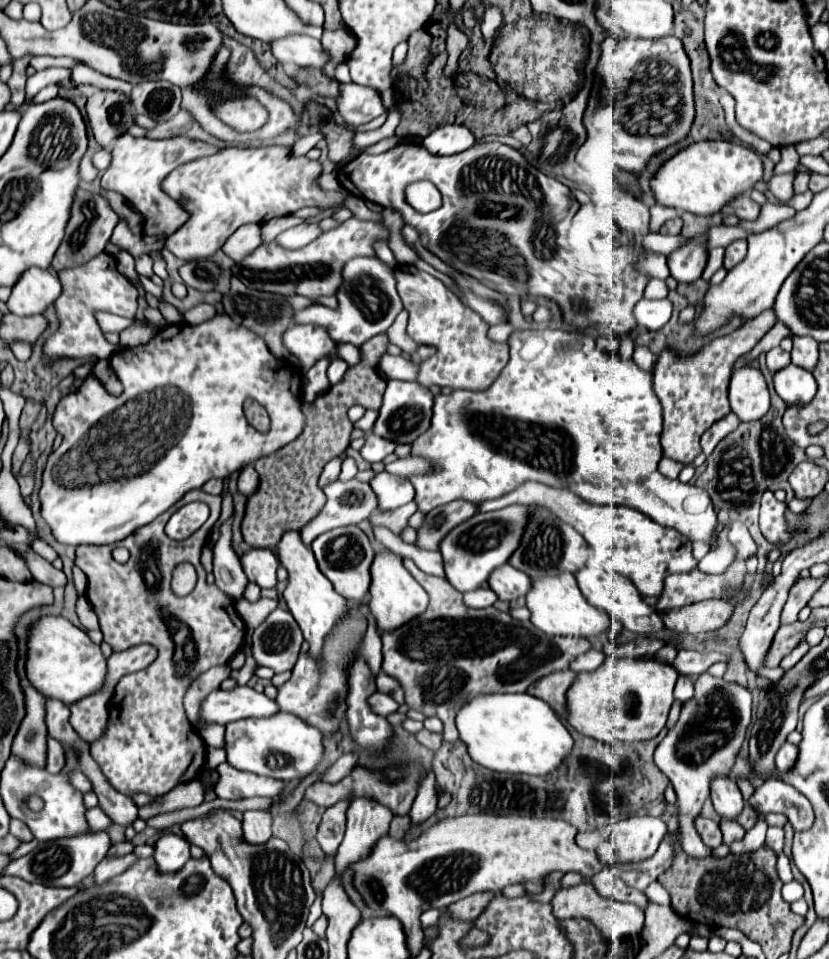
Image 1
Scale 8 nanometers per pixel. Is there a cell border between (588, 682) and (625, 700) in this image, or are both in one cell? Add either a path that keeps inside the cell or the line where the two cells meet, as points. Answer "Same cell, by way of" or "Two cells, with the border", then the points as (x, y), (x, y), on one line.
Same cell, by way of (598, 695), (617, 700)

